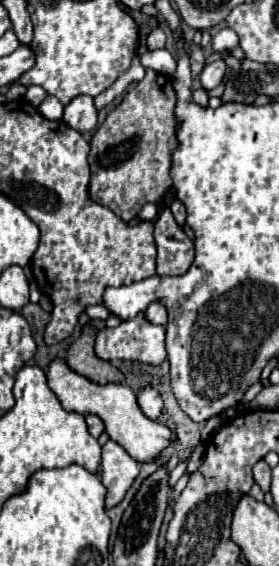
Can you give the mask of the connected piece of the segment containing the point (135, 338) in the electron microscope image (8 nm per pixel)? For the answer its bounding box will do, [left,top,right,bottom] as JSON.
[94,313,166,365]

